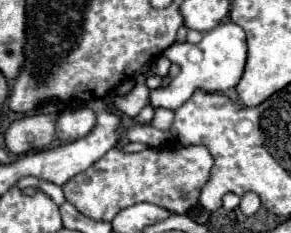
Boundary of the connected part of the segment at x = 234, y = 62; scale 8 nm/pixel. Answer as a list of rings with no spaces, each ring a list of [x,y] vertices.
[[[223,22],[217,28],[209,30],[199,44],[189,42],[173,42],[163,50],[163,56],[171,62],[181,66],[179,76],[175,76],[167,86],[161,86],[157,90],[149,90],[149,104],[153,108],[167,108],[177,110],[181,104],[185,104],[191,94],[201,88],[207,92],[225,92],[233,88],[245,68],[247,58],[247,44],[245,44],[245,32],[241,26],[233,22]]]

